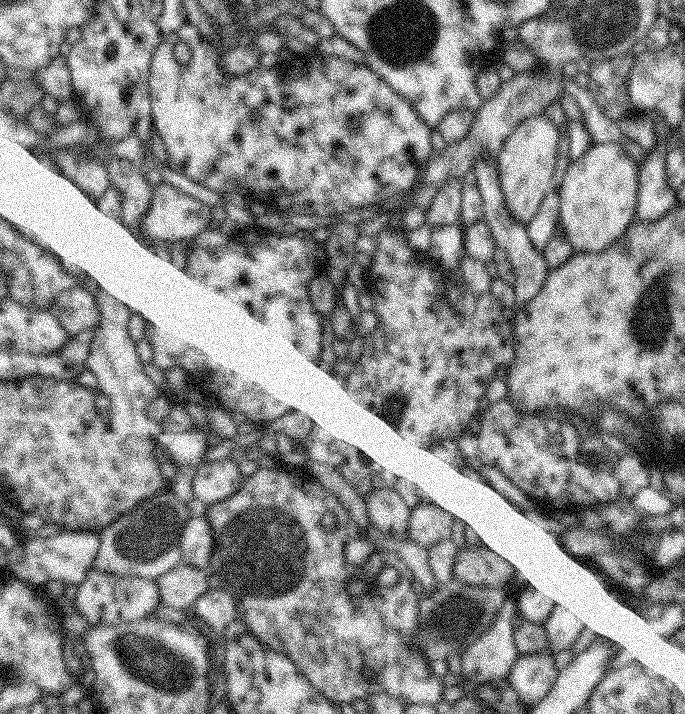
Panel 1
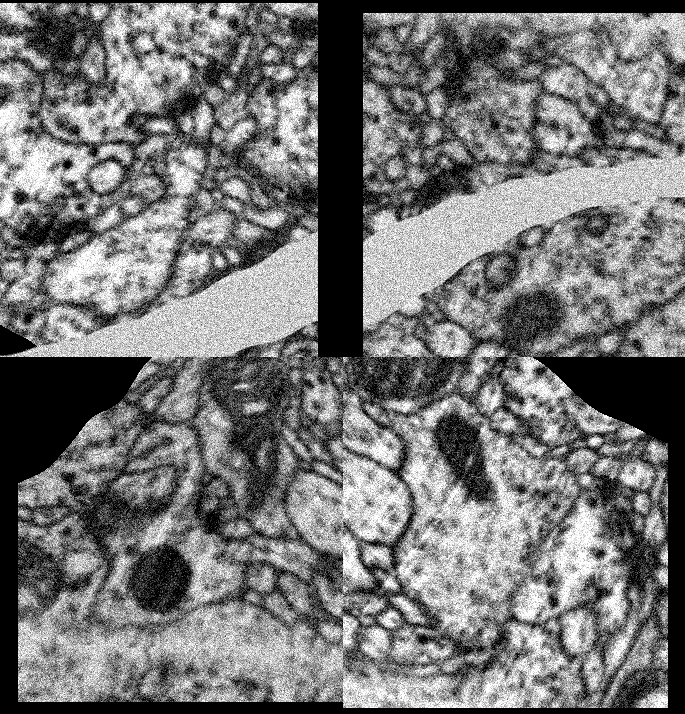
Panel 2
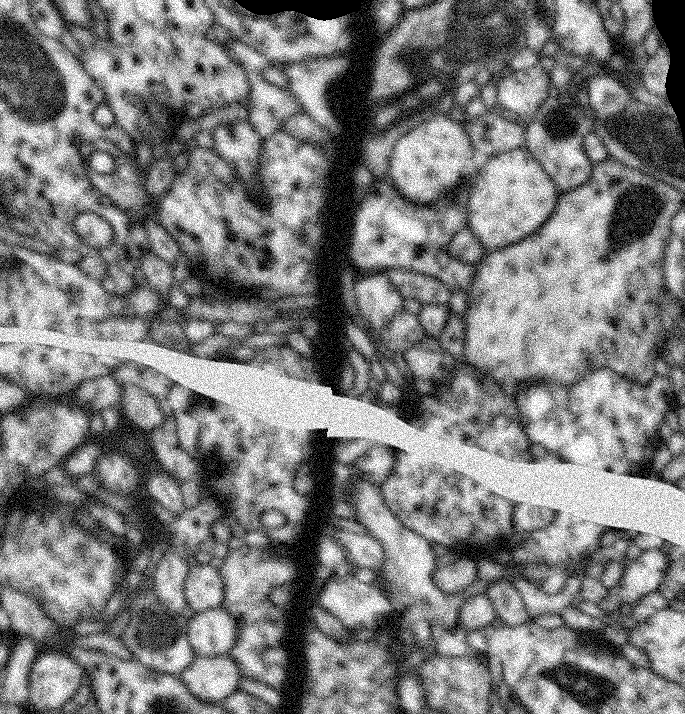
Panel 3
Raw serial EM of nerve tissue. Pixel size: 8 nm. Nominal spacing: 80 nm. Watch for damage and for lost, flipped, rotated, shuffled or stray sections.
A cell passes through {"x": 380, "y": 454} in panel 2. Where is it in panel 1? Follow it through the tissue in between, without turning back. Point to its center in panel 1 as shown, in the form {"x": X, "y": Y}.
{"x": 655, "y": 200}

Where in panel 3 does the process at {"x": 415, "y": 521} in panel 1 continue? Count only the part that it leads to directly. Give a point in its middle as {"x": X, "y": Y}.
{"x": 369, "y": 554}

